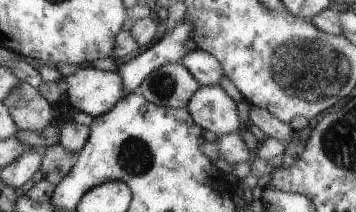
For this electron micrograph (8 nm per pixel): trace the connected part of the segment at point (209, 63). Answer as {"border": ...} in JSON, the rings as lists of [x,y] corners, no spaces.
{"border":[[[196,48],[187,53],[180,62],[190,71],[200,86],[214,87],[214,85],[218,85],[218,87],[222,87],[221,81],[225,75],[222,66],[216,57],[207,51]]]}

